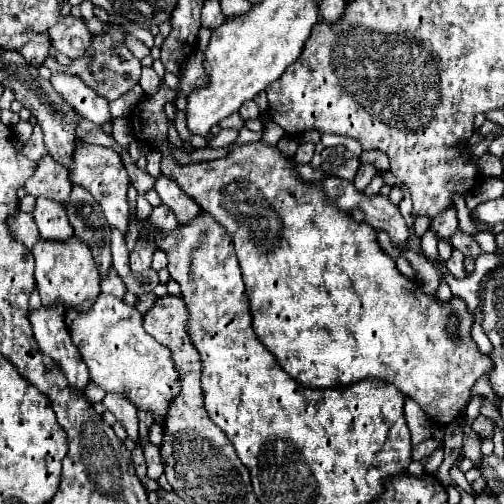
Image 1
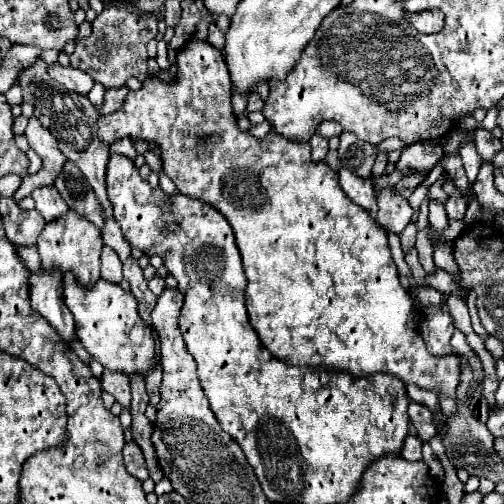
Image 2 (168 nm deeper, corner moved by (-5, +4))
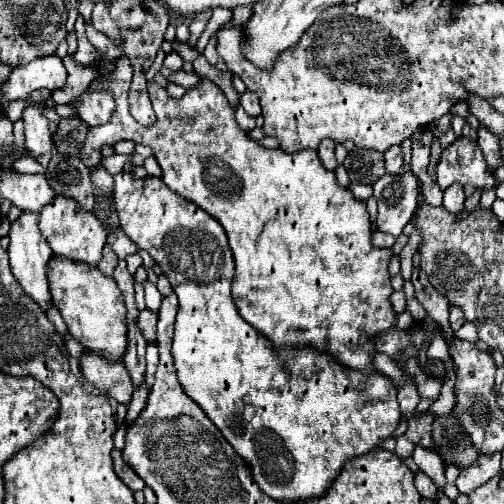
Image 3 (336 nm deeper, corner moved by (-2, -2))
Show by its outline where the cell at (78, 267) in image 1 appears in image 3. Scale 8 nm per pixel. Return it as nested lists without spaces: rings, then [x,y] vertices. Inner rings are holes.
[[[57,195],[47,207],[43,207],[43,211],[39,213],[39,231],[49,243],[49,247],[53,249],[53,255],[87,263],[89,267],[97,267],[107,231],[103,229],[103,225],[97,221],[93,213],[83,211],[77,203],[73,203],[73,199],[65,199]]]

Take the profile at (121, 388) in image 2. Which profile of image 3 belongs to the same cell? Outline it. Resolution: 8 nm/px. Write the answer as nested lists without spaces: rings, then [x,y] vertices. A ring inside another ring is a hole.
[[[87,353],[81,359],[81,371],[89,379],[93,387],[97,387],[103,395],[113,397],[117,403],[129,405],[129,399],[133,395],[133,385],[127,369],[123,367],[123,361],[117,363],[105,363],[99,355]]]

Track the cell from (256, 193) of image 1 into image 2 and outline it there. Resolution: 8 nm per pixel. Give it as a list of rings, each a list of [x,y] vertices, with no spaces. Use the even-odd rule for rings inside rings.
[[[190,41],[186,43],[186,47],[178,53],[176,57],[176,65],[178,65],[178,81],[174,83],[164,83],[158,77],[148,77],[148,81],[142,85],[140,91],[130,91],[126,95],[124,105],[112,113],[112,115],[104,115],[98,121],[98,137],[104,145],[112,145],[118,139],[124,137],[132,137],[132,139],[144,139],[144,141],[156,141],[160,145],[160,159],[164,165],[164,173],[174,181],[174,185],[178,187],[178,191],[182,195],[200,199],[208,205],[212,205],[214,209],[218,209],[228,221],[230,227],[234,229],[236,235],[236,245],[240,249],[242,255],[242,263],[244,263],[244,273],[246,273],[246,309],[248,309],[248,317],[250,323],[254,325],[260,341],[264,343],[264,347],[280,361],[288,363],[288,365],[312,365],[312,367],[326,367],[326,369],[340,369],[352,375],[372,375],[372,373],[390,373],[396,375],[398,379],[402,379],[406,385],[414,383],[422,389],[434,391],[438,395],[448,395],[454,397],[456,395],[456,385],[460,383],[460,361],[456,355],[448,355],[448,357],[432,357],[426,351],[426,345],[420,337],[420,333],[416,331],[416,323],[420,319],[410,295],[406,289],[402,289],[400,281],[398,281],[398,269],[396,263],[392,259],[390,247],[388,247],[388,237],[384,227],[380,227],[370,213],[352,203],[346,193],[342,191],[340,183],[338,183],[338,173],[332,171],[326,163],[316,163],[312,161],[312,149],[308,143],[292,143],[292,141],[284,141],[284,137],[280,137],[278,133],[268,133],[264,139],[256,139],[250,133],[244,133],[238,129],[236,125],[236,115],[232,111],[232,103],[230,103],[230,95],[232,95],[232,81],[230,81],[230,73],[224,61],[224,53],[214,49],[212,45],[208,45],[208,41]]]

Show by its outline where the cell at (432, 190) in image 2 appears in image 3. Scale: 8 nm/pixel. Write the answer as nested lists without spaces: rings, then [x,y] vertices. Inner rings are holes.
[[[467,137],[455,139],[455,143],[441,153],[435,173],[441,189],[447,189],[453,183],[473,185],[477,189],[497,187],[495,175],[489,169],[479,145]]]

